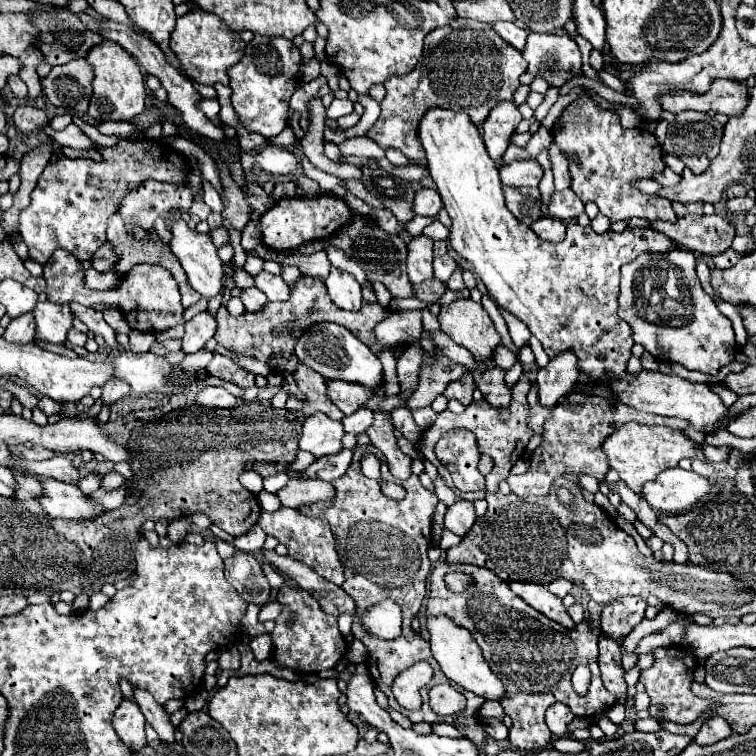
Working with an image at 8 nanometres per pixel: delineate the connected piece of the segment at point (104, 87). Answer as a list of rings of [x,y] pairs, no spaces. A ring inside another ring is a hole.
[[[103,40],[101,44],[95,44],[85,58],[93,66],[93,96],[89,102],[87,114],[97,120],[97,122],[107,122],[107,120],[131,120],[133,116],[141,114],[145,108],[145,78],[141,74],[141,66],[137,60],[127,54],[127,50],[111,40]]]

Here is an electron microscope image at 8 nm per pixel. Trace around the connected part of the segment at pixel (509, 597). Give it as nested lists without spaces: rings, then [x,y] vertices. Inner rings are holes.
[[[439,562],[439,566],[435,566],[431,572],[427,614],[447,614],[457,624],[471,630],[473,638],[483,650],[485,660],[491,664],[493,674],[505,686],[505,694],[499,704],[503,706],[505,714],[513,718],[507,740],[515,750],[533,752],[549,744],[552,734],[545,722],[545,710],[555,702],[563,702],[579,718],[597,716],[615,704],[615,696],[605,690],[601,684],[601,672],[597,670],[597,628],[581,622],[567,630],[547,616],[539,616],[539,612],[535,612],[529,604],[523,604],[523,600],[519,600],[519,596],[507,588],[507,582],[499,580],[499,576],[487,568]],[[447,572],[471,574],[477,584],[461,594],[451,592],[443,584],[443,576]],[[579,664],[589,666],[593,672],[593,684],[587,696],[575,694],[571,686],[571,674]]]

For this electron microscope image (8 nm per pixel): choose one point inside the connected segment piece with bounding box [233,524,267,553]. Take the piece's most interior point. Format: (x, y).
(253, 541)

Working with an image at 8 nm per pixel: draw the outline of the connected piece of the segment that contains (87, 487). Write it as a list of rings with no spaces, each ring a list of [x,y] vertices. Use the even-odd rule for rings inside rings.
[[[89,474],[89,476],[85,476],[81,482],[79,482],[79,488],[83,490],[83,492],[87,492],[87,494],[93,494],[95,490],[99,490],[101,488],[101,476],[97,476],[97,474]]]

